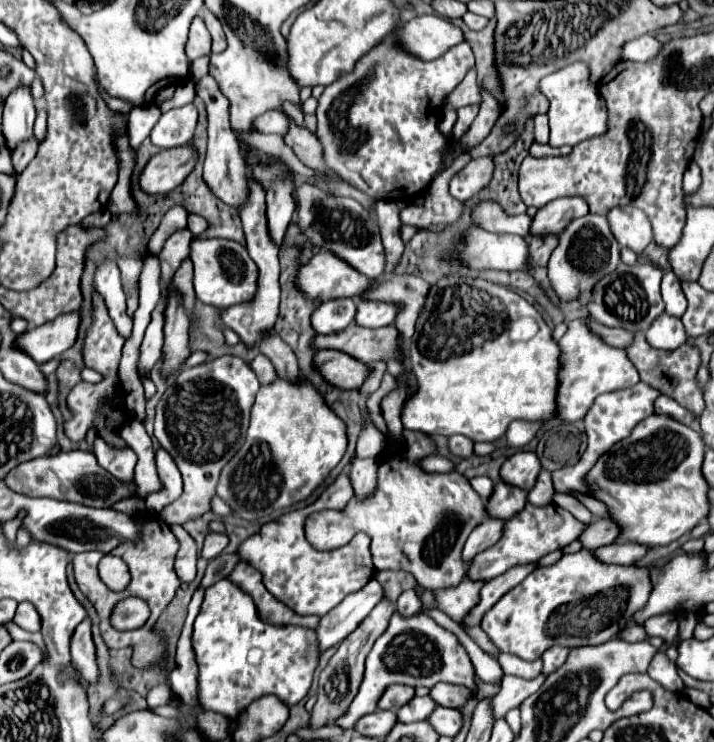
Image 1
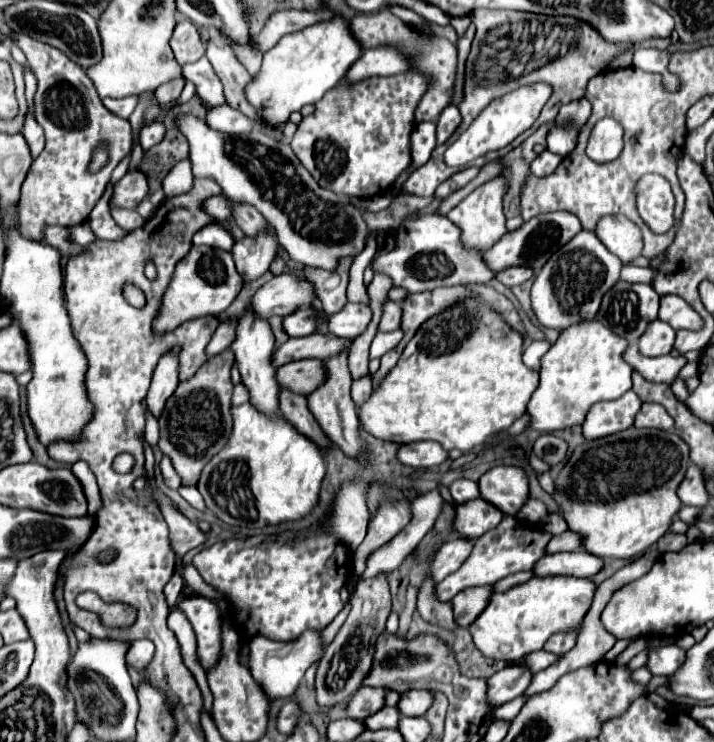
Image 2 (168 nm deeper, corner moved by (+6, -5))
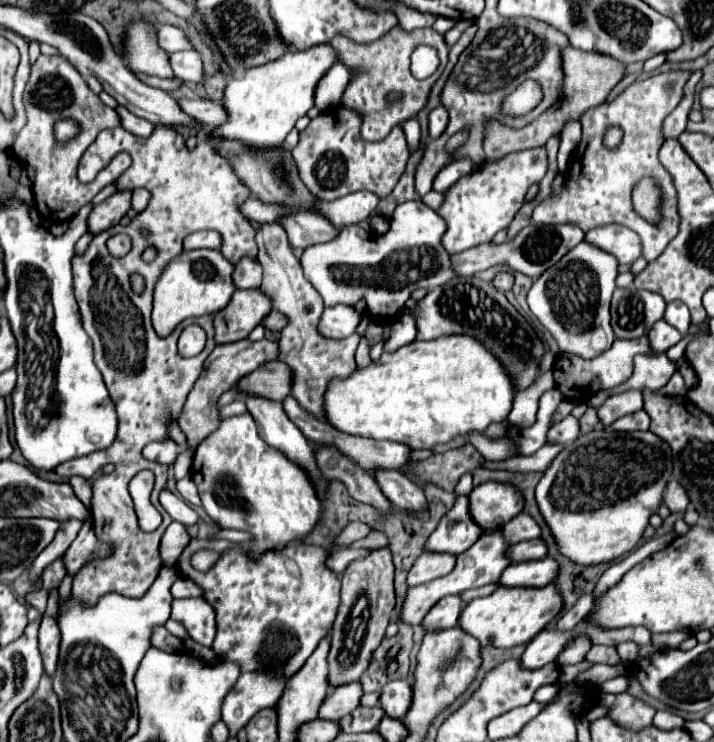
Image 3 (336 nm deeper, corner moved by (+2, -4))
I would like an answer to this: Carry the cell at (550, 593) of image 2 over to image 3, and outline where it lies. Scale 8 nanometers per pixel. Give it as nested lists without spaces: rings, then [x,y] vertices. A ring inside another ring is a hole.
[[[551,585],[545,587],[499,587],[489,597],[473,599],[465,605],[459,615],[459,627],[481,641],[481,645],[493,647],[515,647],[521,643],[529,643],[539,631],[547,627],[547,623],[561,611],[561,595]]]

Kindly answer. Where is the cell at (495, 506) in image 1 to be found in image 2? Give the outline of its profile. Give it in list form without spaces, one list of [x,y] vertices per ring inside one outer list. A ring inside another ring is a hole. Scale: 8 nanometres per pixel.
[[[475,498],[475,500],[469,500],[469,502],[457,506],[455,524],[457,524],[457,532],[461,536],[479,538],[487,530],[495,528],[503,518],[505,518],[505,514],[499,508],[495,508],[493,504],[489,504],[483,498]]]

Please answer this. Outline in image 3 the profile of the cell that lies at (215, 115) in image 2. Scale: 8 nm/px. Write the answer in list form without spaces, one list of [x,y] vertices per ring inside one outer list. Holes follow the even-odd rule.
[[[179,99],[177,101],[181,111],[185,111],[189,117],[197,119],[199,123],[213,127],[221,121],[225,121],[225,109],[221,107],[221,101],[209,101],[209,99]]]

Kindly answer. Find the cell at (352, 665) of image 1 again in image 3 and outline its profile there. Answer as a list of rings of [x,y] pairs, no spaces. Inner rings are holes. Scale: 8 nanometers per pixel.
[[[389,547],[373,549],[367,557],[351,561],[341,577],[341,605],[331,629],[331,651],[329,651],[331,687],[335,687],[337,683],[357,681],[361,673],[369,667],[373,651],[385,637],[385,629],[389,625],[393,609],[395,609],[393,561]]]

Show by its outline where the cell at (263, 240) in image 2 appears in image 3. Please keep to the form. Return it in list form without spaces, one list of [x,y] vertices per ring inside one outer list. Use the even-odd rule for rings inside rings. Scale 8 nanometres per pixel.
[[[243,257],[233,271],[233,285],[237,289],[255,289],[261,285],[261,265],[257,259]]]

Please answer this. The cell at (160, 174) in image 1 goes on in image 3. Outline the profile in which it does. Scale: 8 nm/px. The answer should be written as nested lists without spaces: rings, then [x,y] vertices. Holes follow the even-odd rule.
[[[117,191],[101,205],[93,207],[87,217],[87,231],[91,235],[99,235],[109,227],[115,227],[119,219],[131,209],[131,191]]]

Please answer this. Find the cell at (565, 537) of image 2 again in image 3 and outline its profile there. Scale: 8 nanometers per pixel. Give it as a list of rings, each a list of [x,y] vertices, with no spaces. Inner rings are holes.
[[[533,539],[533,541],[523,541],[523,543],[517,543],[517,545],[511,545],[505,555],[511,559],[511,563],[521,563],[521,561],[535,561],[535,559],[541,559],[545,557],[547,549],[545,549],[545,543],[541,539]]]

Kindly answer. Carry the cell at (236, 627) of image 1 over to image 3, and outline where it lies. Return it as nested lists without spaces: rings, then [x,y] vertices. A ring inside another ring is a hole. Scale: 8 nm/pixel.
[[[201,597],[173,599],[171,601],[171,619],[181,623],[187,635],[205,647],[211,647],[215,639],[215,615],[213,607]]]

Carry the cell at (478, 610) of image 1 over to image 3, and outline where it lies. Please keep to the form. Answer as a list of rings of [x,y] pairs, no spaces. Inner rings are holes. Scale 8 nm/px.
[[[449,595],[445,599],[439,599],[429,609],[429,613],[423,617],[423,621],[421,621],[423,631],[425,633],[435,633],[439,629],[451,629],[453,625],[457,625],[457,619],[461,615],[461,609],[463,609],[463,603],[455,595]]]

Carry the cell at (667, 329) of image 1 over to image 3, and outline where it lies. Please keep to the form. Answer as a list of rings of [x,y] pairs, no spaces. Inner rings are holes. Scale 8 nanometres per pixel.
[[[663,319],[657,321],[651,331],[649,331],[649,343],[651,343],[651,349],[657,353],[665,353],[671,345],[675,345],[683,335],[675,329],[675,327],[669,327],[669,323],[665,323]]]

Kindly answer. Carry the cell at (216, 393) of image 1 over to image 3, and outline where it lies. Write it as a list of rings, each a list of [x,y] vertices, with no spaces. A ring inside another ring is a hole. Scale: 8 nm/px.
[[[241,339],[237,343],[215,345],[211,355],[205,359],[201,377],[195,381],[193,389],[187,395],[187,401],[185,401],[181,419],[179,419],[179,427],[185,433],[191,449],[195,449],[207,435],[211,435],[217,429],[217,425],[219,425],[219,411],[217,411],[219,395],[233,389],[237,379],[255,371],[257,365],[261,365],[265,361],[275,361],[275,359],[277,359],[277,343],[269,341],[269,339],[261,339],[255,343],[249,339]]]

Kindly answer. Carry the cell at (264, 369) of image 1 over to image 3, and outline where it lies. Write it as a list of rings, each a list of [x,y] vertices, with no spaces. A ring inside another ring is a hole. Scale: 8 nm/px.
[[[235,399],[235,401],[229,403],[227,407],[219,409],[219,419],[227,419],[227,417],[235,417],[235,415],[243,415],[243,413],[247,413],[245,401],[243,401],[243,399]]]

